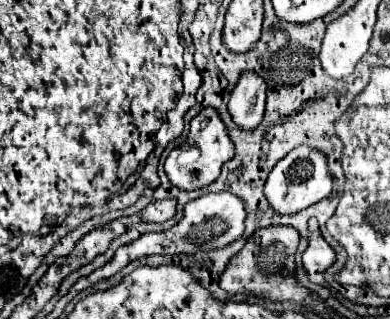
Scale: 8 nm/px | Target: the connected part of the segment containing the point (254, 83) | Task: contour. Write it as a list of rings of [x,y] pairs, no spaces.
[[[244,73],[232,89],[228,111],[242,131],[254,131],[264,117],[264,103],[266,83],[254,73]]]

